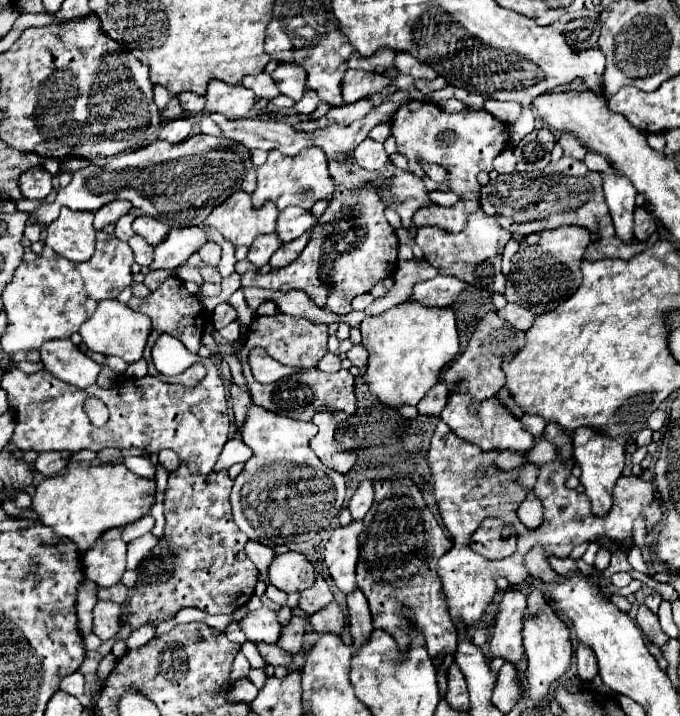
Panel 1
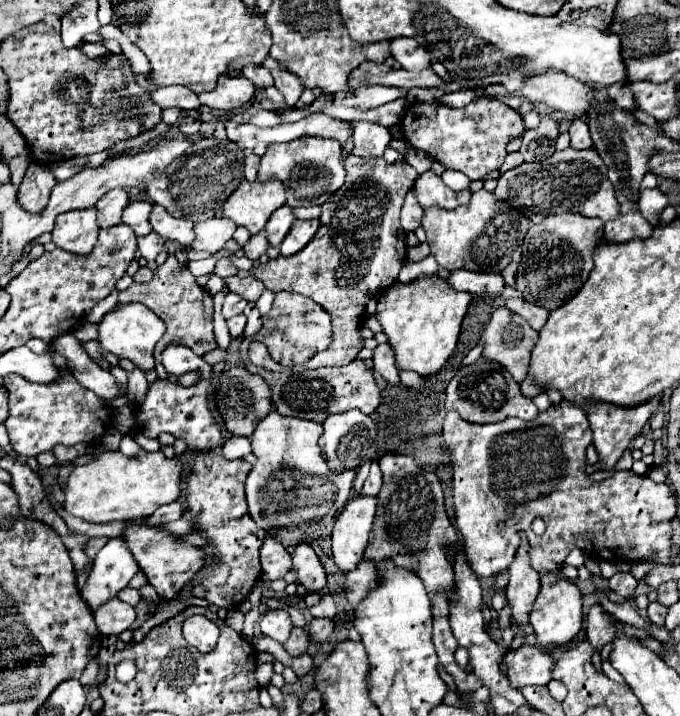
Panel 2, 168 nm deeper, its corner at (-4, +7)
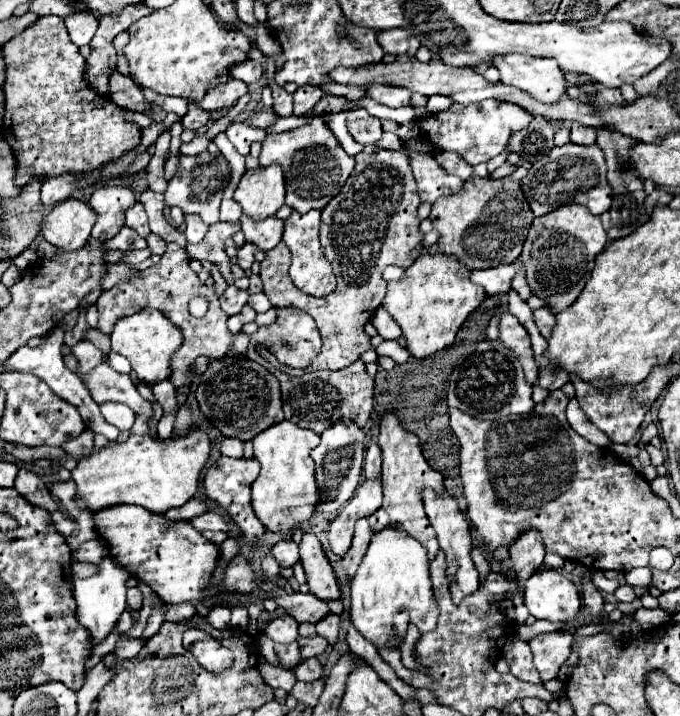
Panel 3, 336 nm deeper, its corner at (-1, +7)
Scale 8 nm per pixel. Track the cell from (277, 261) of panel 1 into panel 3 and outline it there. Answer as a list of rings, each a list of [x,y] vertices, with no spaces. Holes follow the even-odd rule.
[[[293,211],[289,215],[289,219],[285,219],[285,233],[283,233],[283,243],[291,251],[289,275],[301,291],[315,295],[315,297],[323,297],[323,295],[331,293],[337,283],[331,263],[323,257],[323,251],[319,247],[319,217],[321,217],[321,211],[309,211],[305,215]]]

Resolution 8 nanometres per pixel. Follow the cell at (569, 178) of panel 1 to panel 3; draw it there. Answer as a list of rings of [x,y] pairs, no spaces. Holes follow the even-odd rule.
[[[567,143],[563,147],[553,147],[547,157],[533,163],[533,169],[529,171],[527,177],[529,183],[521,181],[521,189],[523,195],[527,195],[527,203],[533,215],[537,217],[551,213],[557,207],[573,203],[587,207],[593,215],[601,215],[611,207],[611,187],[607,185],[605,173],[607,173],[605,157],[597,145],[581,147],[575,143]]]

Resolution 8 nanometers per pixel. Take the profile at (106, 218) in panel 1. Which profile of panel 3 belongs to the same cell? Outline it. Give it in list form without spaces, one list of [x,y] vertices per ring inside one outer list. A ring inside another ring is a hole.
[[[103,185],[95,189],[89,199],[91,209],[97,213],[97,223],[91,237],[109,241],[125,225],[125,211],[135,203],[135,195],[129,187]]]

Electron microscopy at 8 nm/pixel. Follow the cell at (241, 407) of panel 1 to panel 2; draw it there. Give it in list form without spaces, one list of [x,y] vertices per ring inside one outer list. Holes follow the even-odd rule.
[[[232,367],[228,373],[224,373],[222,383],[216,393],[216,405],[224,419],[226,429],[232,435],[250,437],[256,429],[256,425],[270,413],[272,409],[272,393],[266,381],[260,375],[250,373],[246,367]]]

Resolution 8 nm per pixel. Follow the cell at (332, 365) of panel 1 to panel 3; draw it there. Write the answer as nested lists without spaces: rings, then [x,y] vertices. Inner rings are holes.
[[[375,145],[365,147],[355,155],[355,169],[347,183],[353,183],[353,187],[349,187],[351,191],[339,191],[339,195],[335,195],[335,199],[331,199],[331,203],[327,203],[321,211],[321,247],[337,277],[337,287],[331,295],[303,295],[303,291],[291,283],[287,273],[291,253],[285,243],[279,243],[261,261],[259,277],[263,281],[263,293],[269,297],[273,307],[291,305],[307,311],[317,321],[323,337],[323,349],[307,369],[291,369],[280,364],[262,345],[257,347],[257,353],[263,359],[287,375],[303,375],[305,371],[319,369],[343,369],[357,361],[361,353],[369,351],[371,339],[363,329],[385,297],[385,281],[381,277],[383,269],[387,265],[409,267],[421,253],[423,235],[417,229],[417,207],[421,201],[417,199],[417,185],[409,167],[409,155],[405,151],[387,151]]]

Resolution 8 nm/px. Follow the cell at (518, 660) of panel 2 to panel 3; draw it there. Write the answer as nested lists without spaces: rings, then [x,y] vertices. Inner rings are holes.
[[[567,631],[541,633],[529,641],[533,653],[533,665],[539,671],[543,683],[557,677],[559,667],[565,663],[565,659],[571,653],[571,641],[573,635]]]

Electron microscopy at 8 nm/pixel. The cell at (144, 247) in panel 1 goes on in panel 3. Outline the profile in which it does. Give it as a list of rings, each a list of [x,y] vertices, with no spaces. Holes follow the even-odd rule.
[[[149,233],[149,235],[147,235],[147,247],[151,249],[151,253],[155,253],[155,255],[163,255],[163,251],[165,251],[167,243],[165,243],[159,235]]]

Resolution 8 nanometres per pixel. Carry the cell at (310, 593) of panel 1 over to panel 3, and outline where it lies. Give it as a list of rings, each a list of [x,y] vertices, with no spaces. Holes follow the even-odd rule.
[[[329,613],[327,617],[323,617],[319,623],[317,623],[317,633],[321,637],[325,637],[331,645],[337,641],[337,635],[339,635],[339,615],[333,615]]]

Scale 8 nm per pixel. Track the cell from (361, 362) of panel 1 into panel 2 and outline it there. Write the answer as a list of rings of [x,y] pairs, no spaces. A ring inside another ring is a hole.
[[[388,343],[378,345],[374,349],[372,361],[374,361],[374,371],[378,371],[390,385],[400,383],[398,369],[396,369],[396,361],[394,361],[394,351],[392,351],[392,347]]]

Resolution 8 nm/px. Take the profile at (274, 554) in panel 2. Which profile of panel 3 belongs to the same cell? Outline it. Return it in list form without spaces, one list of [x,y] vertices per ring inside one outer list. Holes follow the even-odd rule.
[[[279,541],[269,549],[269,553],[281,567],[293,567],[299,561],[297,543],[293,543],[293,541]]]

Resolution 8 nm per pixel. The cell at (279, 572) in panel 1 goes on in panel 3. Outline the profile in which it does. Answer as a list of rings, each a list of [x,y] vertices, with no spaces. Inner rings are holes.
[[[311,533],[303,535],[303,541],[299,543],[299,555],[301,555],[301,565],[305,569],[305,575],[307,575],[309,591],[323,601],[339,599],[341,593],[337,587],[337,577],[315,535]]]

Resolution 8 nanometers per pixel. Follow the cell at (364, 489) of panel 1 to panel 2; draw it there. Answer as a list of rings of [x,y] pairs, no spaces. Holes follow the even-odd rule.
[[[374,459],[372,465],[370,465],[370,475],[368,475],[368,479],[364,481],[362,493],[364,493],[364,495],[378,495],[380,487],[382,487],[382,471],[380,471],[380,467],[378,467],[378,459]]]

